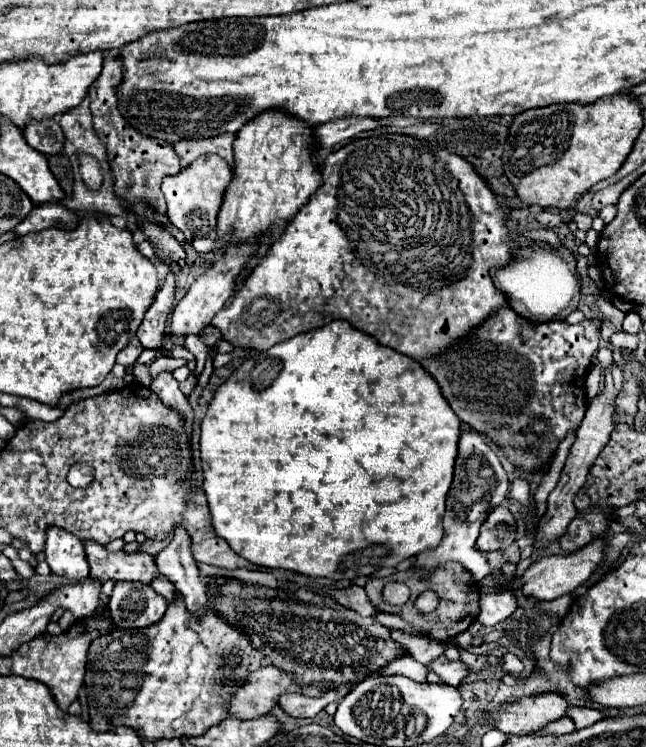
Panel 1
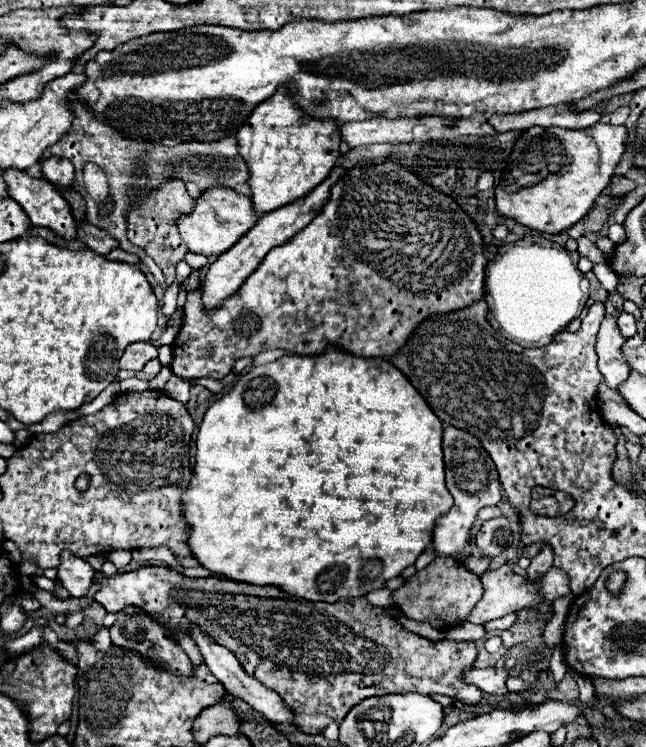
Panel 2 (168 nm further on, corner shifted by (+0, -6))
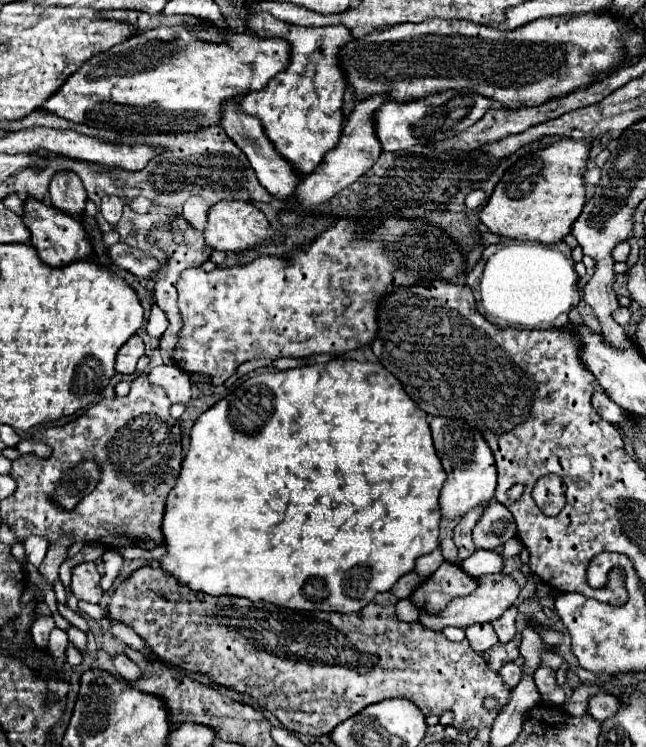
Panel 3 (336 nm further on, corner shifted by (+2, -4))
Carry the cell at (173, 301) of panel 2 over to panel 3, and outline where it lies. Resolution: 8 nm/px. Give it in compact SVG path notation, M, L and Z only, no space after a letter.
M152 306L150 316L148 316L148 324L146 324L146 332L148 332L148 336L152 336L152 338L160 338L160 336L164 334L166 328L168 328L168 318L166 318L166 314L164 314L158 306Z

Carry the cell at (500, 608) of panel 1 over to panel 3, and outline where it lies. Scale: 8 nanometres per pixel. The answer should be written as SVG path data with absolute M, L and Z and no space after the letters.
M510 606L498 620L490 622L492 628L494 628L494 632L496 632L496 636L498 636L498 640L502 644L510 642L514 638L514 634L516 634L516 626L514 626L516 624L516 614L518 614L516 606Z

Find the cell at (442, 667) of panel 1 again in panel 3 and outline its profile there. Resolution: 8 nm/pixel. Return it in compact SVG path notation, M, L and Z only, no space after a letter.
M510 662L510 664L502 666L502 670L500 670L500 676L504 678L506 686L514 688L514 686L516 686L516 684L522 680L522 666L520 666L520 664L514 664L514 662Z

